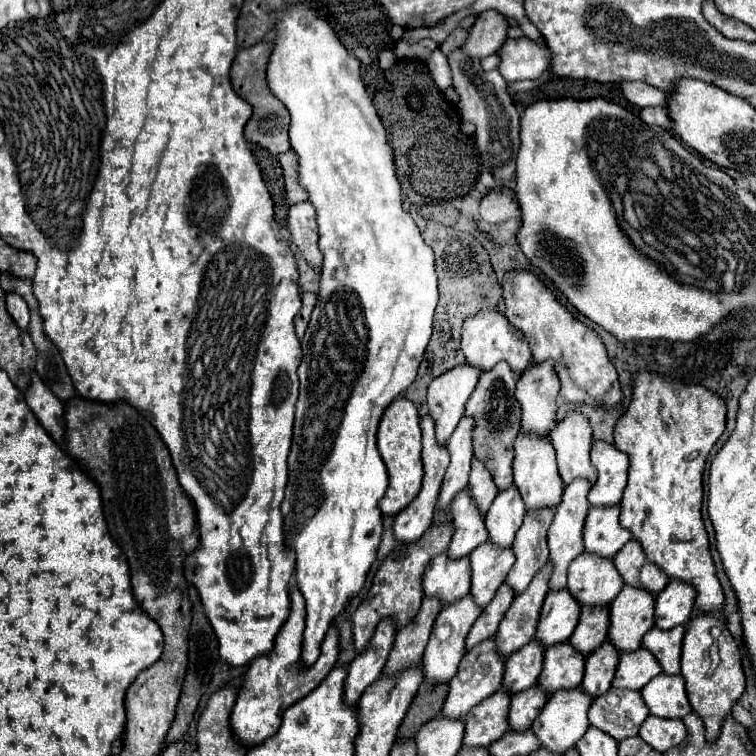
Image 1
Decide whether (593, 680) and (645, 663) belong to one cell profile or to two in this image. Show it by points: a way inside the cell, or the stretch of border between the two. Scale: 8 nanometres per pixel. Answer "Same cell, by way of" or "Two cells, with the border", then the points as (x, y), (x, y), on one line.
Two cells, with the border (612, 687), (612, 681), (615, 677), (615, 672), (617, 671), (617, 666), (620, 660), (620, 653)

